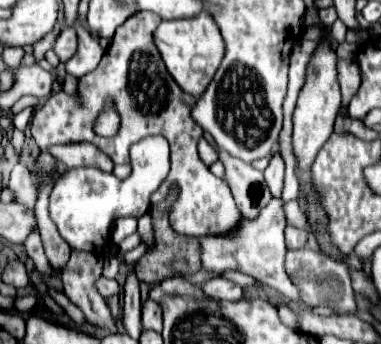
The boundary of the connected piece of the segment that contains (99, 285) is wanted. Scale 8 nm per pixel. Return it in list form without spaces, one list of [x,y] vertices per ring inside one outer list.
[[[100,277],[100,279],[96,281],[96,289],[98,289],[98,291],[100,291],[100,295],[104,295],[104,297],[116,295],[116,293],[120,291],[120,287],[118,287],[116,279],[106,279],[106,277]]]

